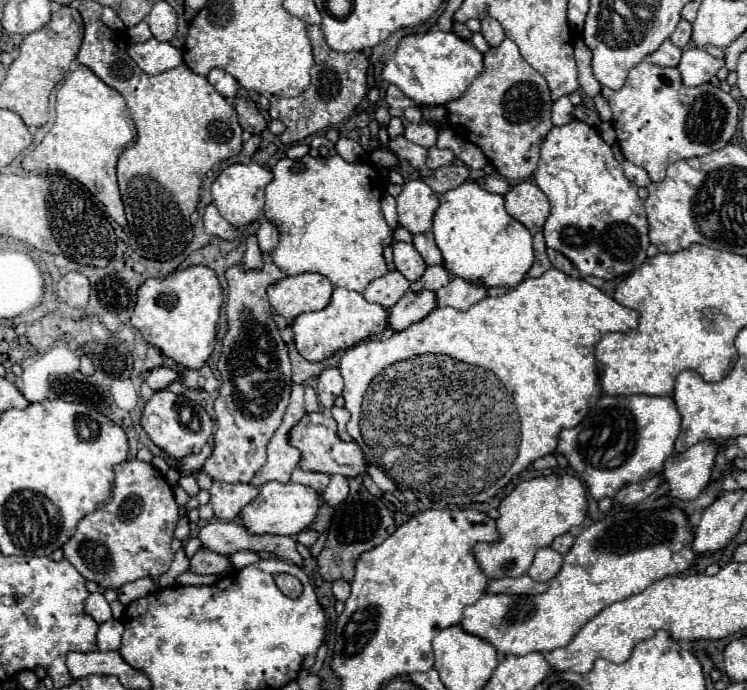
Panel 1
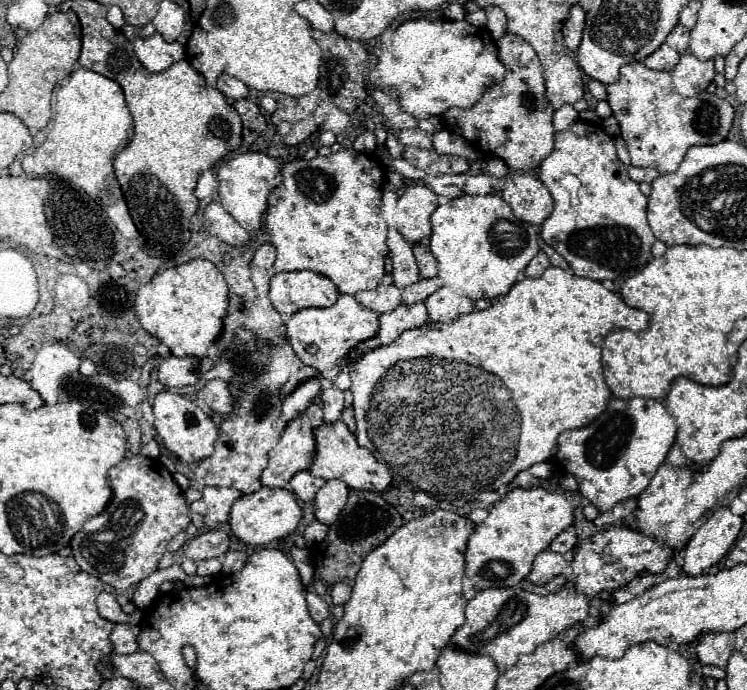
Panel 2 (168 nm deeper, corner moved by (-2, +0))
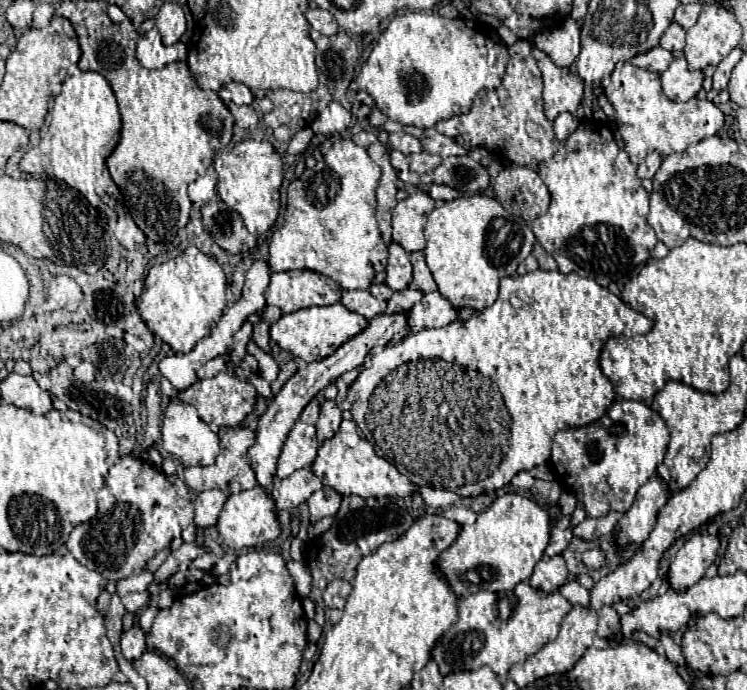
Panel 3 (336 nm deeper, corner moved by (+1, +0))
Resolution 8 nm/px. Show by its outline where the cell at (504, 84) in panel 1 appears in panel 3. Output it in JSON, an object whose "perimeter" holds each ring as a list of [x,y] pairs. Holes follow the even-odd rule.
{"perimeter":[[[517,40],[509,46],[511,62],[507,64],[507,74],[503,84],[495,92],[487,92],[475,98],[471,110],[461,116],[439,122],[437,132],[457,140],[463,148],[483,146],[499,158],[507,158],[517,166],[537,168],[543,160],[553,158],[559,148],[559,140],[553,134],[553,124],[543,114],[541,100],[541,72],[531,56],[531,44],[527,40]]]}

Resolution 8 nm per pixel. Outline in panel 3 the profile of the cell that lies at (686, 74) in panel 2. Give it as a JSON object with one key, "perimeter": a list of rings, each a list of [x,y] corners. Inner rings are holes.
{"perimeter":[[[679,56],[661,74],[661,80],[663,80],[663,94],[669,100],[687,102],[701,90],[703,72],[699,72],[699,70],[697,72],[689,72],[685,58]]]}

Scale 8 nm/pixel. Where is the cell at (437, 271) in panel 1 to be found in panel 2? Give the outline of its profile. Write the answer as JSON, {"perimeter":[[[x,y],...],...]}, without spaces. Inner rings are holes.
{"perimeter":[[[438,276],[432,278],[420,278],[416,284],[410,284],[408,288],[404,288],[402,292],[402,302],[406,304],[414,304],[420,300],[426,300],[432,292],[436,292],[444,282]]]}

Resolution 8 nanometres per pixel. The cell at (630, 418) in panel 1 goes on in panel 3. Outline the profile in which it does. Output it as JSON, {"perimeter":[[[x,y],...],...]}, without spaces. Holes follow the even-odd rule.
{"perimeter":[[[615,400],[613,406],[597,422],[581,428],[567,428],[555,434],[551,462],[557,472],[557,478],[569,488],[575,498],[583,504],[589,518],[601,518],[611,510],[627,512],[635,500],[639,486],[643,486],[663,462],[669,444],[669,428],[657,412],[653,412],[645,402],[635,400]]]}

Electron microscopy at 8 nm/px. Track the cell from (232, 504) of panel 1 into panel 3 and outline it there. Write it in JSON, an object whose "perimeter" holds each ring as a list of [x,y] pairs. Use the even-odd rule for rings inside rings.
{"perimeter":[[[205,490],[201,492],[195,500],[193,500],[193,508],[195,508],[195,524],[197,526],[213,526],[219,518],[219,512],[225,504],[227,496],[221,490]]]}

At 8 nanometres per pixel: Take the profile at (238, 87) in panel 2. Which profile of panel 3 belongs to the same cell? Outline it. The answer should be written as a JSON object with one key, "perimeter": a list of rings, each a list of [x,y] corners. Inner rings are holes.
{"perimeter":[[[239,82],[225,84],[221,88],[219,96],[221,96],[221,100],[225,104],[229,104],[229,102],[235,102],[235,104],[251,104],[253,102],[253,92],[245,84],[239,84]]]}

